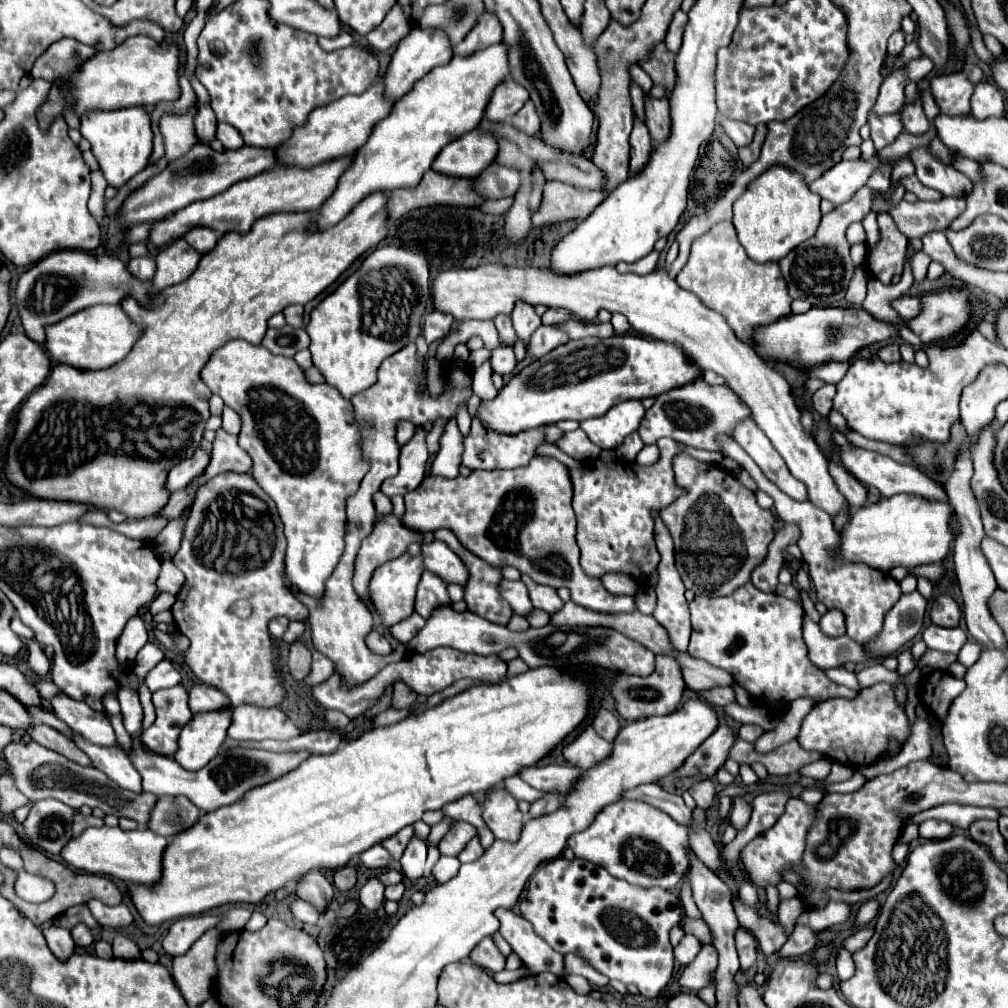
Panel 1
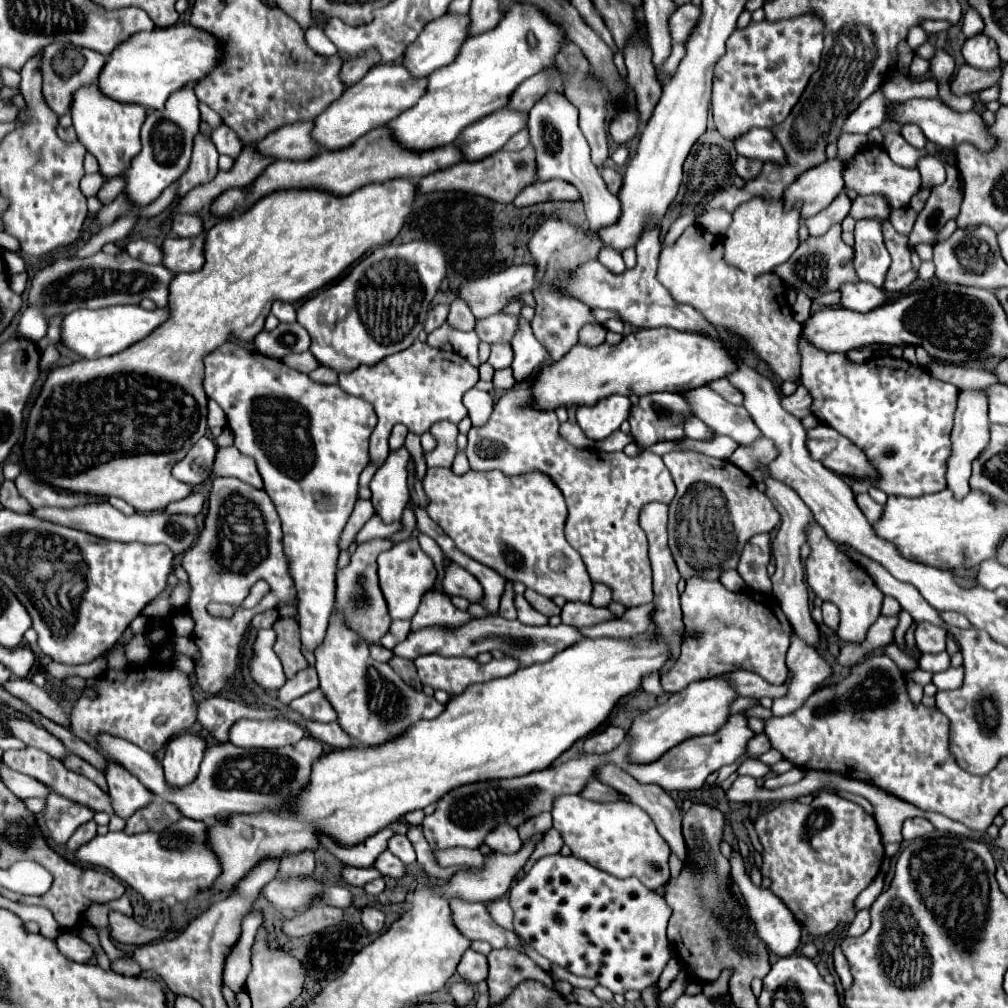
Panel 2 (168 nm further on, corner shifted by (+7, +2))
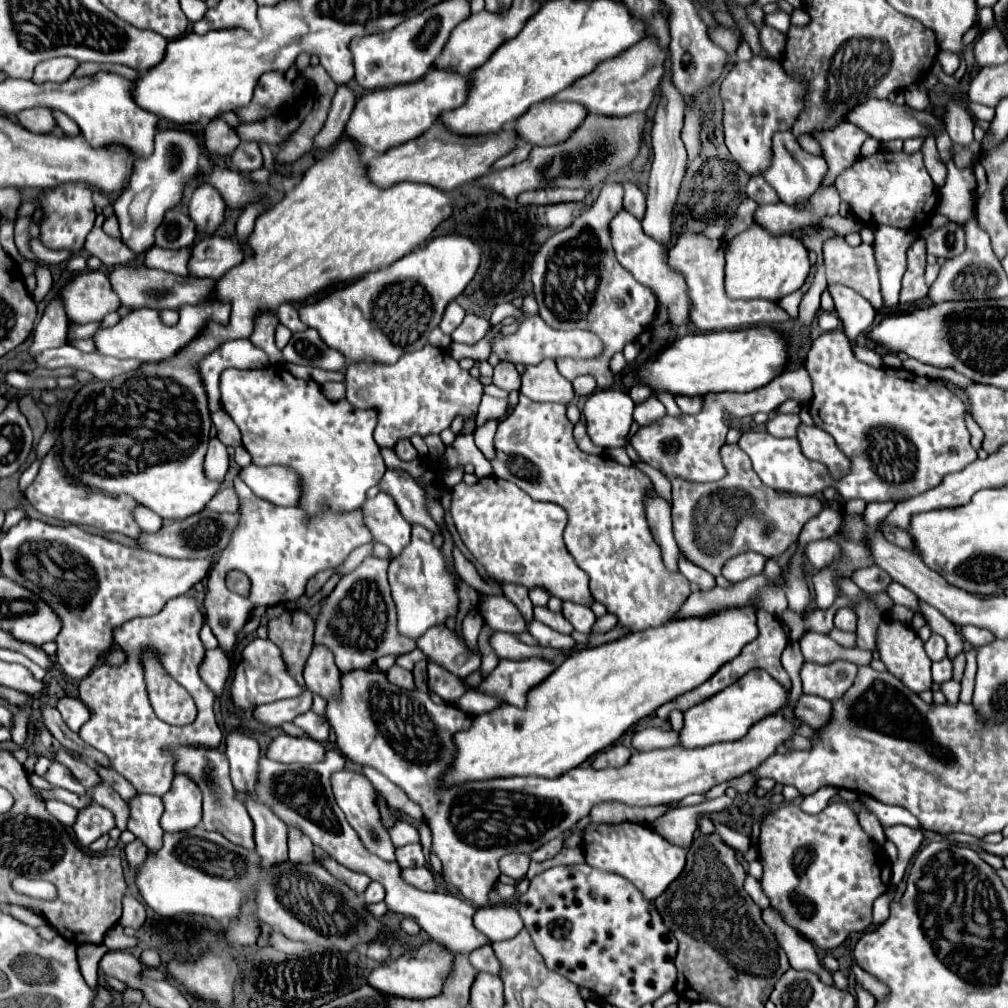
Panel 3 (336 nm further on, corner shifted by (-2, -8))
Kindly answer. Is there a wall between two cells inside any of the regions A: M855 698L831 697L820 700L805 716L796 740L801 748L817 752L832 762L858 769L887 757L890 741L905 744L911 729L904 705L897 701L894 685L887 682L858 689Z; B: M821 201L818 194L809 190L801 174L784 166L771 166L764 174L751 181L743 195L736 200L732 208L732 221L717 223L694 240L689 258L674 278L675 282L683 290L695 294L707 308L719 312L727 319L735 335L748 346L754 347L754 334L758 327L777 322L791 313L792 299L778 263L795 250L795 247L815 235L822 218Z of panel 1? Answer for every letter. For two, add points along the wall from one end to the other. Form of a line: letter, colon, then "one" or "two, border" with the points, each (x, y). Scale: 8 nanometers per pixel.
A: one
B: two, border (732, 221), (731, 223), (738, 242), (753, 261), (759, 263), (774, 261), (777, 263)

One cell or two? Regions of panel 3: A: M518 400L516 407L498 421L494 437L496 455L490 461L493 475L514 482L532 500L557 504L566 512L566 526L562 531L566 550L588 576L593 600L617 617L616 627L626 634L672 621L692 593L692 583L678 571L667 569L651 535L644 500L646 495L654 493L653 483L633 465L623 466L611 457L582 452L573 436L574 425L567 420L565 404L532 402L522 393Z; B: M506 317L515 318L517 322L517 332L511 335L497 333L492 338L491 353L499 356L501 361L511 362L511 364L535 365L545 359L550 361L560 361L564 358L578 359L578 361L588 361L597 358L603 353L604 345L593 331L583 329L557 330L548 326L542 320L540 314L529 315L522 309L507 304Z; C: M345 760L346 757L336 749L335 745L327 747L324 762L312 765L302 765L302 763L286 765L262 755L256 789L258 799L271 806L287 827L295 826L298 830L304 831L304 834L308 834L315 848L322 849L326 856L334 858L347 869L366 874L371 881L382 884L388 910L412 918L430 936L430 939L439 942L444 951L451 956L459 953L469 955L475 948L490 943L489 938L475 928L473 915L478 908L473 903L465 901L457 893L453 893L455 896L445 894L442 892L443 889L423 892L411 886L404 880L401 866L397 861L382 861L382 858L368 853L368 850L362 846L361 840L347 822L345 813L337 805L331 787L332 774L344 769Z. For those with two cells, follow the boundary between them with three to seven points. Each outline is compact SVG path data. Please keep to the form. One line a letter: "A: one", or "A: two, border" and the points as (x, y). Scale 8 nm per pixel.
A: one
B: one
C: one

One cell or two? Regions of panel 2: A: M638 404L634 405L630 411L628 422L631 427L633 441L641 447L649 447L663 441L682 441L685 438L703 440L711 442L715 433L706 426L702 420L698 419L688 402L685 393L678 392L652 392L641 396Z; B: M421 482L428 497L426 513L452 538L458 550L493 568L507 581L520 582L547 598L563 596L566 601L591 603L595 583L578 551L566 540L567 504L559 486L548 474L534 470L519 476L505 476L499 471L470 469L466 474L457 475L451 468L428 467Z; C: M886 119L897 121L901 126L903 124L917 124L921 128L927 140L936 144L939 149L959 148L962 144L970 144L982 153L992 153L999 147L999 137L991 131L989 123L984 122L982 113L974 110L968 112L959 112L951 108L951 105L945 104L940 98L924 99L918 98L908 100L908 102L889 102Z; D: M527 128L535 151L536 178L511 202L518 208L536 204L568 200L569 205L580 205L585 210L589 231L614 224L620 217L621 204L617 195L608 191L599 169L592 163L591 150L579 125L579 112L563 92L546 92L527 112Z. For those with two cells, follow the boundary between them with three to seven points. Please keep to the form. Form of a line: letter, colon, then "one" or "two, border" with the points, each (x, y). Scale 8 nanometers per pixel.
A: two, border (694, 416), (691, 416), (684, 424), (685, 437)
B: one
C: one
D: two, border (535, 181), (551, 178), (568, 181), (578, 190), (581, 203)

